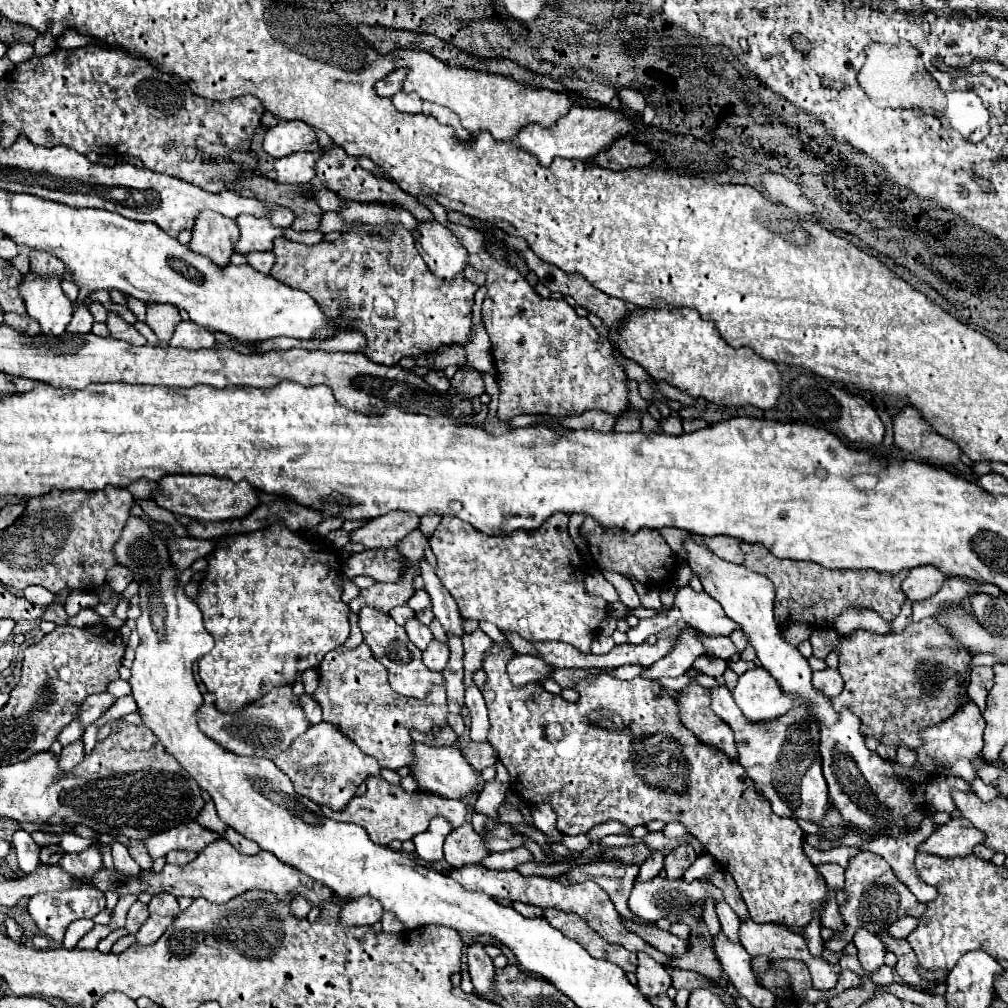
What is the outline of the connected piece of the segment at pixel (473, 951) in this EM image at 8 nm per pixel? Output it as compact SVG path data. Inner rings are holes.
M481 944L469 946L467 958L469 958L469 976L473 980L475 992L491 998L495 1002L499 998L499 994L495 990L495 970L497 968L493 966L493 960L487 956L487 952L483 950Z

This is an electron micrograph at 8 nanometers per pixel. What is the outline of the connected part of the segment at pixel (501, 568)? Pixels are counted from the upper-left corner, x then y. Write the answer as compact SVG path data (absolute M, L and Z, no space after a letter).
M567 514L551 516L537 532L517 530L513 534L493 538L487 534L479 534L479 530L463 520L445 516L435 534L429 538L429 544L437 558L435 574L455 598L465 620L491 622L499 630L519 634L523 640L529 642L559 640L573 644L581 652L589 652L599 622L609 614L609 604L603 598L595 598L585 592L583 569L587 566L582 565L585 562L577 552L573 540L569 538Z

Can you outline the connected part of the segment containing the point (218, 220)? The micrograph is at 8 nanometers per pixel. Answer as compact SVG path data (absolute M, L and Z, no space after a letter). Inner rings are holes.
M203 212L195 218L189 248L223 268L229 264L237 240L239 240L239 228L235 220L217 212Z

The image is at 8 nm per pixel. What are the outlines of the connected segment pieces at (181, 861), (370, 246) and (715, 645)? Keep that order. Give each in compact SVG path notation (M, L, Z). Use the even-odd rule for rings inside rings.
M173 850L167 854L167 864L175 864L175 866L185 866L191 860L197 858L197 852L183 852L183 850Z
M397 228L391 238L377 238L373 230L351 230L343 232L335 242L319 242L315 246L305 246L291 242L287 238L275 238L275 264L271 276L283 284L307 292L317 300L323 314L339 330L359 330L367 336L367 358L393 366L403 356L417 358L421 354L435 354L441 346L459 344L463 346L471 334L471 306L477 286L463 276L453 282L443 282L435 278L421 254L415 250L413 236Z
M699 634L699 640L703 642L705 646L705 654L711 654L715 658L723 658L723 660L731 660L735 654L737 654L737 648L733 646L733 642L727 638L727 636L705 636L705 634Z

